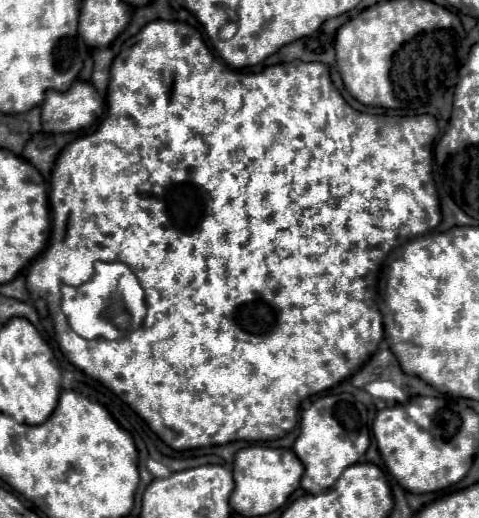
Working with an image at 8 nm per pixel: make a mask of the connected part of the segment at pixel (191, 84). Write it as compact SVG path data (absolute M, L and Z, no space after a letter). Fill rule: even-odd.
M152 20L122 46L110 68L106 118L94 134L76 138L56 160L50 190L52 238L48 248L30 264L26 282L34 308L40 316L52 320L54 338L64 356L122 398L174 450L236 440L264 442L286 436L296 426L296 412L304 398L352 376L376 352L384 336L382 316L376 304L376 280L386 254L440 224L440 206L432 180L432 146L440 133L434 116L372 116L358 112L336 90L328 66L322 62L306 64L294 60L268 66L258 74L242 74L214 58L200 38L200 32L184 22ZM98 260L120 260L128 264L146 292L148 314L142 328L118 340L80 338L60 310L60 284L88 282L92 278L92 264Z

